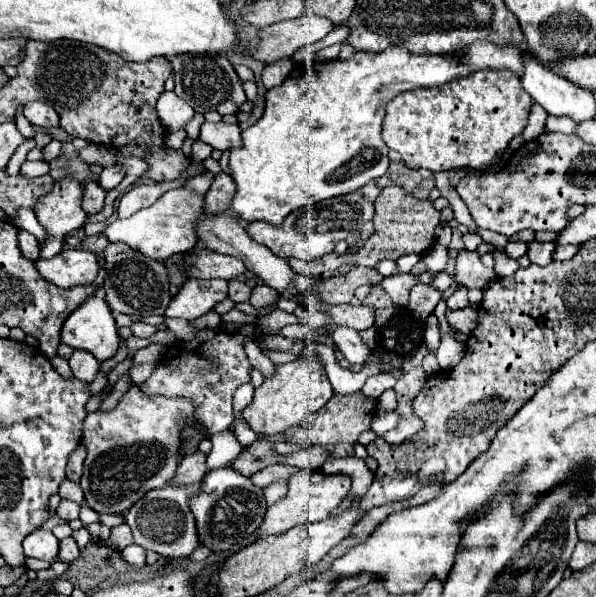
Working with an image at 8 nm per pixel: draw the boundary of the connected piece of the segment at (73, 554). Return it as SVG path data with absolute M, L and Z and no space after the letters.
M66 537L60 541L60 551L58 551L58 561L64 561L64 563L72 563L74 559L78 559L80 551L78 547L74 545L74 539L72 537Z

